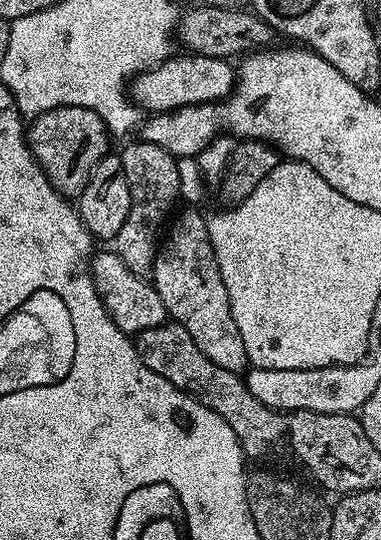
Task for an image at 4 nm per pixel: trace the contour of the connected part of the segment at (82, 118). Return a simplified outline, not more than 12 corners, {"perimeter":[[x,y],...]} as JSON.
{"perimeter":[[86,107],[27,126],[34,159],[63,197],[79,198],[110,134]]}

